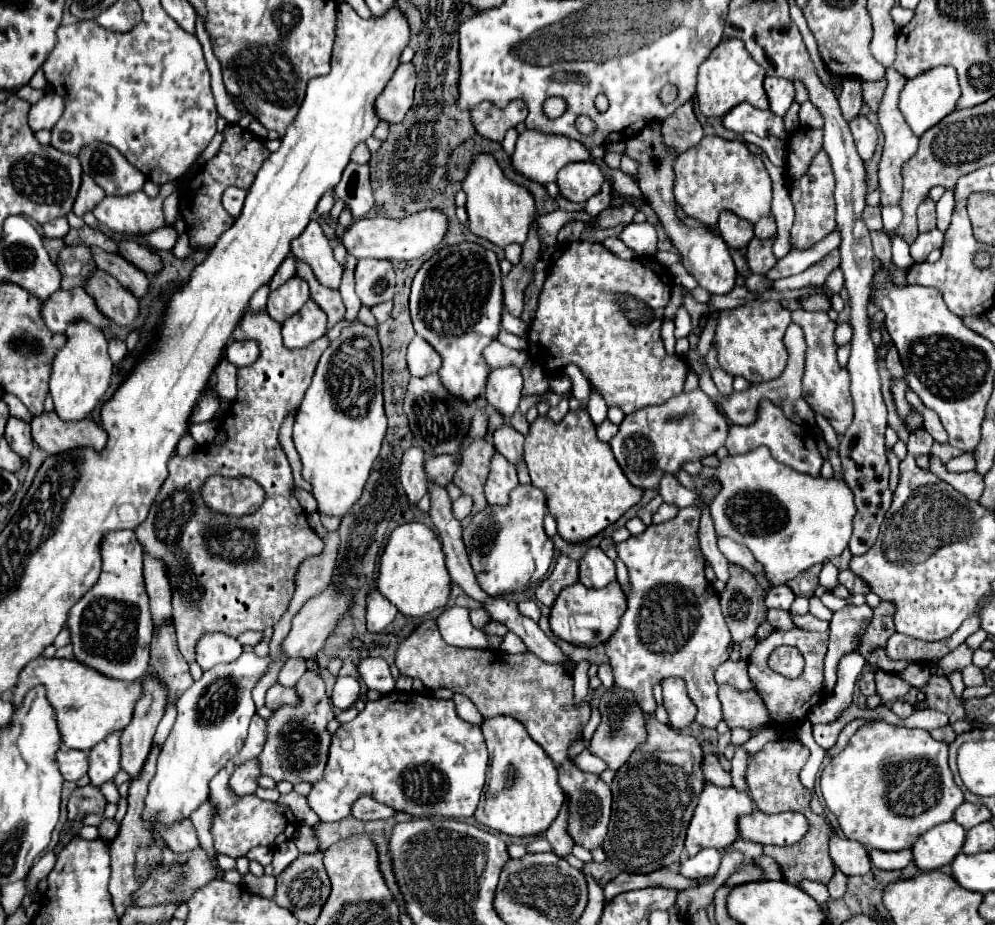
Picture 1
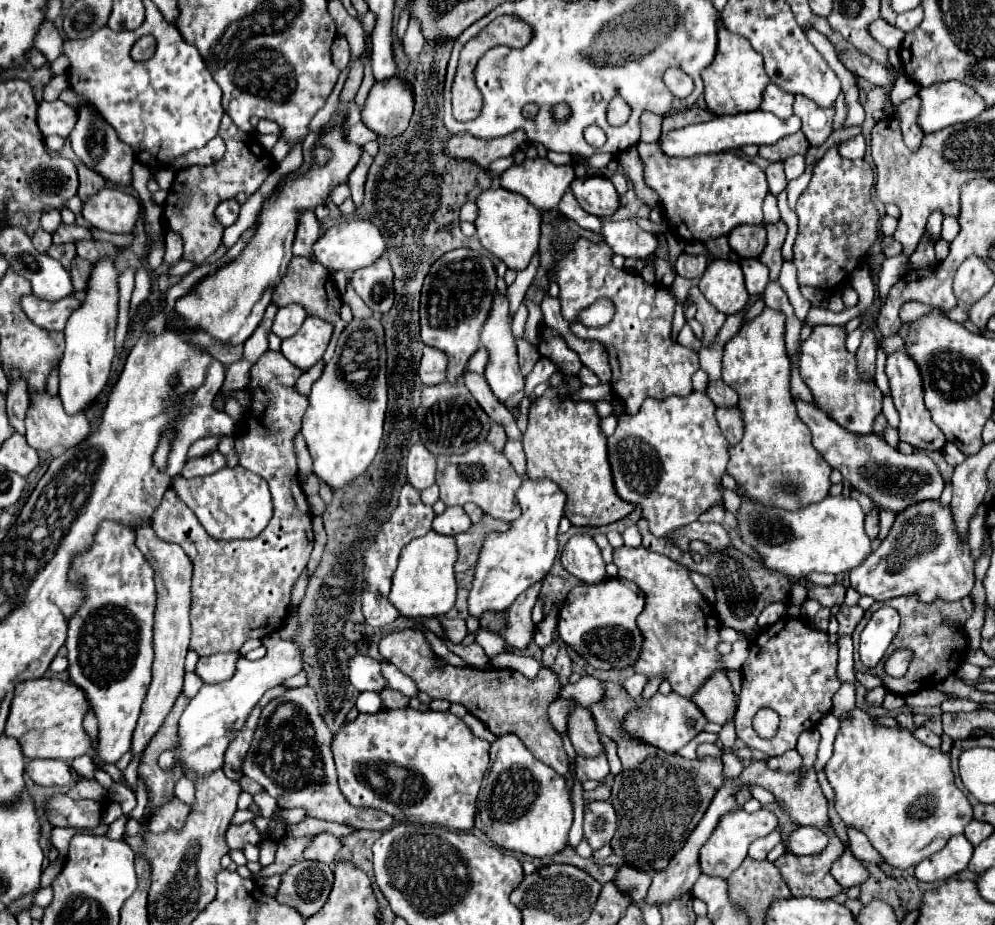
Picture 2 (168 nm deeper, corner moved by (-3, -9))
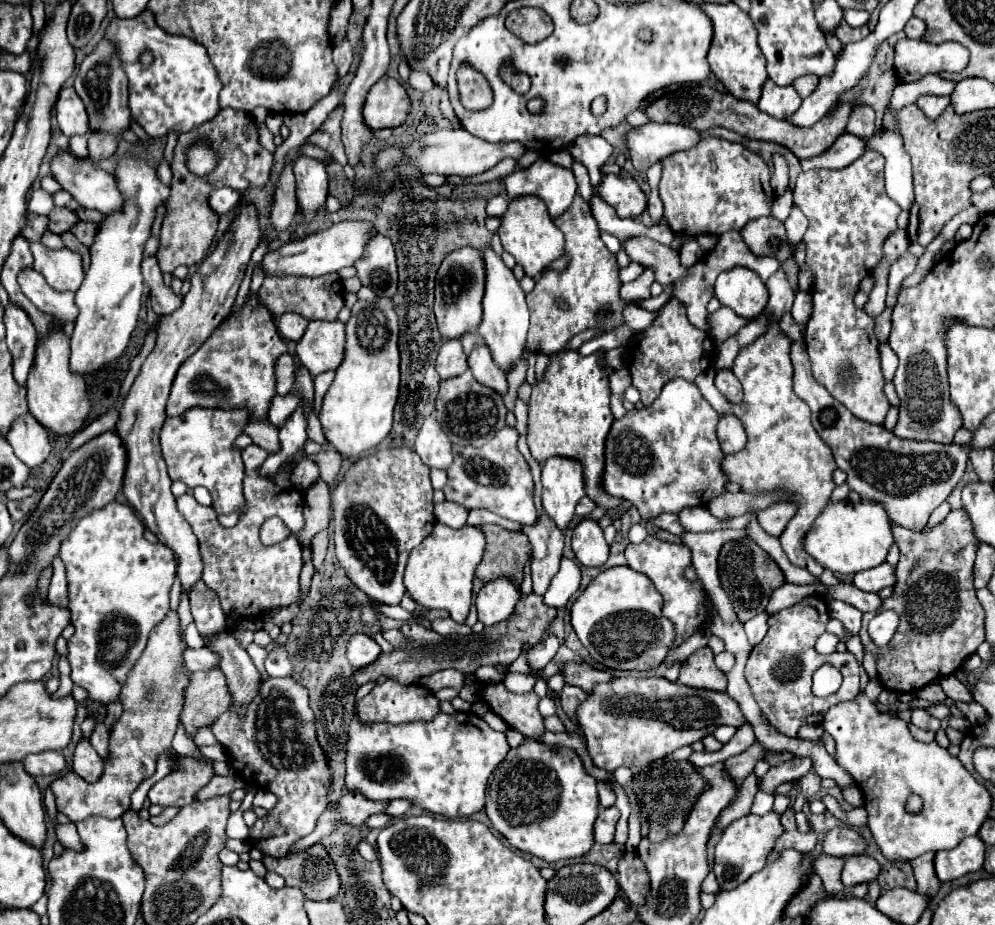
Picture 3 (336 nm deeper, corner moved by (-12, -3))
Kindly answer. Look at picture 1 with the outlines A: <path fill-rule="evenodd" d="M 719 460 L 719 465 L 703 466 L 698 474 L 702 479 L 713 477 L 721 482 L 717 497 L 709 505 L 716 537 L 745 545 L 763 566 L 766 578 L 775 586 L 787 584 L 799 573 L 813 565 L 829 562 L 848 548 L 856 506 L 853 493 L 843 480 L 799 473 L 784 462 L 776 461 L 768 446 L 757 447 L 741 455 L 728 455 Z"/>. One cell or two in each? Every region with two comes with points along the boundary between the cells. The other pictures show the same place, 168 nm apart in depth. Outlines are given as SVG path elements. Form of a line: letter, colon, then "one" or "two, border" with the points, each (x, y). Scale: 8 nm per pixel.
A: one

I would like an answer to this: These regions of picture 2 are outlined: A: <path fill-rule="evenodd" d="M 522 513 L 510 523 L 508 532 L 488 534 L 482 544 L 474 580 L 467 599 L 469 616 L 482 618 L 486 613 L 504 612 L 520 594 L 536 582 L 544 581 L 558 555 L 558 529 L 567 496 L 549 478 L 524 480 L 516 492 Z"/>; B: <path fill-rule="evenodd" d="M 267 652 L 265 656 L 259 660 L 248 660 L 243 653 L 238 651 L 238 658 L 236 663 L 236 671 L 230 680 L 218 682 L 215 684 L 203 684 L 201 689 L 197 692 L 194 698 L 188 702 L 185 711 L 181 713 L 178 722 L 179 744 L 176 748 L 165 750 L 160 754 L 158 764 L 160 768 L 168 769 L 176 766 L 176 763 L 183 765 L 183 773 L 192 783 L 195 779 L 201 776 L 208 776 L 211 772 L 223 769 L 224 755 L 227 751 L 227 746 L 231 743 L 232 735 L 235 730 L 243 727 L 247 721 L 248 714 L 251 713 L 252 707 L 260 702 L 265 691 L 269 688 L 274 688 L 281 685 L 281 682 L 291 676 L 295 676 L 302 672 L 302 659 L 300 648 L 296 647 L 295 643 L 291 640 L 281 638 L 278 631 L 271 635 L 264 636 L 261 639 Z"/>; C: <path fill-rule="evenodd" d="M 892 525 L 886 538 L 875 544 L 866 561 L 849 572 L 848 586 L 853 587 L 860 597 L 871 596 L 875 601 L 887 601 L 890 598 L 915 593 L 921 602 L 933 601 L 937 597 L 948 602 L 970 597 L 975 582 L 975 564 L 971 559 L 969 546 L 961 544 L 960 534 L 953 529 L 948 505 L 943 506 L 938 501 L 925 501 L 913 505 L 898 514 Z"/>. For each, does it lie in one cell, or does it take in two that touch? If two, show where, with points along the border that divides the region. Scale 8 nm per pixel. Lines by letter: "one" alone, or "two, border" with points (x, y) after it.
A: one
B: one
C: one

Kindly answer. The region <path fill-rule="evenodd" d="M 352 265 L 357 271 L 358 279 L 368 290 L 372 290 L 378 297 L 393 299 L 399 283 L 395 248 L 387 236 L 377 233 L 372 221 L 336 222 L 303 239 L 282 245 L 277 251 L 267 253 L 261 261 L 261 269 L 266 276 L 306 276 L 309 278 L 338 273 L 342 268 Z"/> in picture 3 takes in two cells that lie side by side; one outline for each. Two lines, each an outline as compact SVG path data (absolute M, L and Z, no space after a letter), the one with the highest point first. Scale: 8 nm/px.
M344 220L329 225L328 228L307 235L303 239L290 241L277 251L267 253L261 261L264 275L274 276L306 276L314 278L331 273L338 273L342 268L354 265L364 257L365 247L377 233L372 221Z
M373 235L365 247L364 257L353 266L362 285L378 297L393 299L396 295L399 283L397 259L395 248L387 236Z

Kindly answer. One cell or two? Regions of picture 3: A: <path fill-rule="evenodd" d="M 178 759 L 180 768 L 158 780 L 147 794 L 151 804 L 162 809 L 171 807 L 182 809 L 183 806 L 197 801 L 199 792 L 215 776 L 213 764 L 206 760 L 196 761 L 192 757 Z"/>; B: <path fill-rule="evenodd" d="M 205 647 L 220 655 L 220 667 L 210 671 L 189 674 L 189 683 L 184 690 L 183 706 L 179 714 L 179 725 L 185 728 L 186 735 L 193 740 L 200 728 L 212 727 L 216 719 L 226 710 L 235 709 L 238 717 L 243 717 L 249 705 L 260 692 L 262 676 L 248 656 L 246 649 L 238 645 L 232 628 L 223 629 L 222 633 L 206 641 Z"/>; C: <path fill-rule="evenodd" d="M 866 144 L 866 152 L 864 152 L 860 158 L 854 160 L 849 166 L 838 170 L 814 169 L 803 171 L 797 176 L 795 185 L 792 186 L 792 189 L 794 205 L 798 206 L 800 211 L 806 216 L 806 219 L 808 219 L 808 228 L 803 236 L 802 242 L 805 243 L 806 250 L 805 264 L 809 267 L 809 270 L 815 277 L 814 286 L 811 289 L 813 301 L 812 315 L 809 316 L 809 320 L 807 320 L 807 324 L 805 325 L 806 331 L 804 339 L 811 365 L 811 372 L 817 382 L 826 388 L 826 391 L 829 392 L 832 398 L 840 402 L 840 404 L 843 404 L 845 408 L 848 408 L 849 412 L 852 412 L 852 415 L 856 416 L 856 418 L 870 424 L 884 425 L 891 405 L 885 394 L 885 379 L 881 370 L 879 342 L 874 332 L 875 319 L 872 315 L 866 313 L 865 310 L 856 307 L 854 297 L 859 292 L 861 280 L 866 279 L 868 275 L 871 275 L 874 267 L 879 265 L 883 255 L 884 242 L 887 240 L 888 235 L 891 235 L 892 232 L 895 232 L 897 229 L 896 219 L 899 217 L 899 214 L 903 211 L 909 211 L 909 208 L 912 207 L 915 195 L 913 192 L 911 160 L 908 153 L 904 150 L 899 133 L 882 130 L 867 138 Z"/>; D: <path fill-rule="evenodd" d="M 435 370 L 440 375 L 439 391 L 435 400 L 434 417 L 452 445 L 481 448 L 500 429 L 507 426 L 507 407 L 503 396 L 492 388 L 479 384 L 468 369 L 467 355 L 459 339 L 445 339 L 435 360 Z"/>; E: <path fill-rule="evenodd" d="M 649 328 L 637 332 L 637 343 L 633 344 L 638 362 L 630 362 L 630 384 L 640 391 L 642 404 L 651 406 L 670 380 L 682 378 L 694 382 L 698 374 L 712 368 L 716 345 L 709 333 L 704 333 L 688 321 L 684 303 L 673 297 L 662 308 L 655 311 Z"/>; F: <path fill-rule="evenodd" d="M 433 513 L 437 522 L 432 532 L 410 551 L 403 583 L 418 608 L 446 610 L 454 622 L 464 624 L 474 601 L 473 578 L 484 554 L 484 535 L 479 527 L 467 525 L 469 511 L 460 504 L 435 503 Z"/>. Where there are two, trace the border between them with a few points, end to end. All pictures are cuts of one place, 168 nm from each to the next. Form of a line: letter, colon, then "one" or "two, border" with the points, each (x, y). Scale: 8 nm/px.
A: one
B: two, border (220, 667), (219, 669), (225, 677), (230, 695), (229, 708)
C: two, border (867, 149), (875, 149), (883, 156), (885, 193), (903, 210)
D: two, border (467, 369), (460, 374), (440, 379)
E: one
F: two, border (437, 522), (440, 521), (455, 528), (466, 525)

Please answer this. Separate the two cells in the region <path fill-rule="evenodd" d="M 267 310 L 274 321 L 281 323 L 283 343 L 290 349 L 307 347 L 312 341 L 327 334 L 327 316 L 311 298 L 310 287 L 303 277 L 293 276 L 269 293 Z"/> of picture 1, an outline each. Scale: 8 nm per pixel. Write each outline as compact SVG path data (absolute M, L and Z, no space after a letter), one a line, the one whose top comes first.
M293 276L269 293L267 310L270 317L284 323L291 314L298 312L311 298L310 287L303 277Z
M312 298L281 324L283 343L290 349L307 347L327 334L327 316Z

